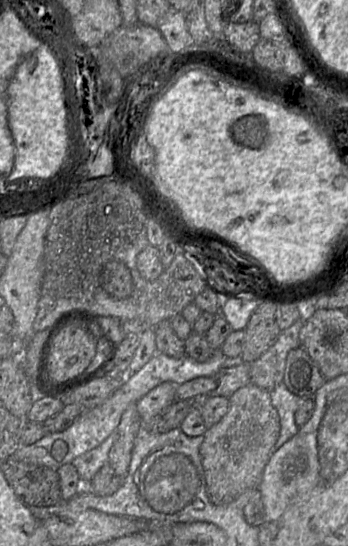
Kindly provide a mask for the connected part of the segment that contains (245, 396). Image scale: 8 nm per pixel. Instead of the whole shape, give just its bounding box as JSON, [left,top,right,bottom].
[200,382,280,505]

